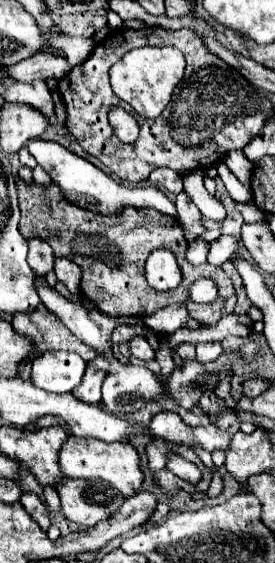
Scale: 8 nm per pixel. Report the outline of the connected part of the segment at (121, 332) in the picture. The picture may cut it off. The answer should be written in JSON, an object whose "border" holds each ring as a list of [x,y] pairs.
{"border":[[[138,324],[136,326],[118,326],[116,330],[112,330],[112,336],[110,336],[108,344],[110,344],[110,348],[116,346],[116,344],[128,344],[136,336],[146,338],[148,332],[150,332],[150,328],[146,324],[140,324],[140,326]]]}

